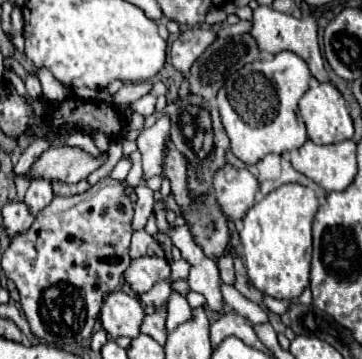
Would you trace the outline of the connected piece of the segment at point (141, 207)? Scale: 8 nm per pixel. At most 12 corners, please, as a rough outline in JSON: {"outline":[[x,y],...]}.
{"outline":[[137,185],[133,231],[145,229],[153,211],[153,191]]}

